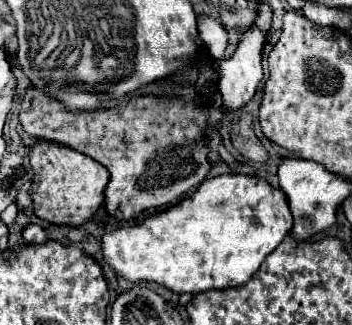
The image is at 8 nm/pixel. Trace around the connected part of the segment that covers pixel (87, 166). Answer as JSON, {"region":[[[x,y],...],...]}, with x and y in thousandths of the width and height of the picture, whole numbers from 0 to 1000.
{"region":[[[102,437],[85,474],[85,505],[97,523],[91,554],[91,615],[97,658],[159,695],[222,702],[250,683],[295,622],[295,585],[307,572],[307,523],[273,492],[182,455],[159,437]]]}

